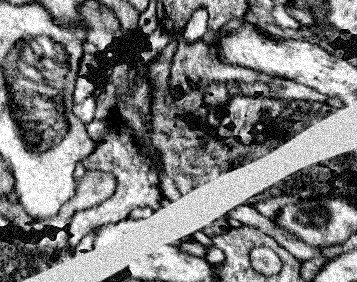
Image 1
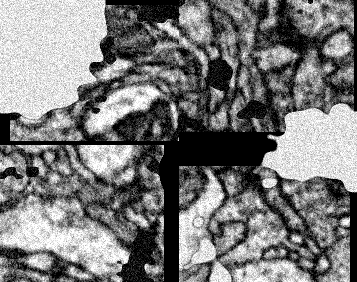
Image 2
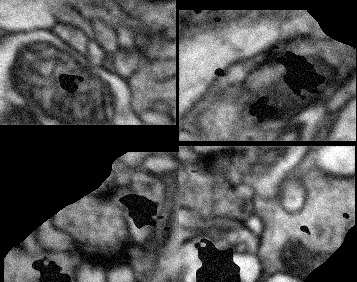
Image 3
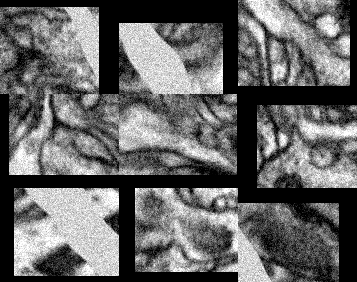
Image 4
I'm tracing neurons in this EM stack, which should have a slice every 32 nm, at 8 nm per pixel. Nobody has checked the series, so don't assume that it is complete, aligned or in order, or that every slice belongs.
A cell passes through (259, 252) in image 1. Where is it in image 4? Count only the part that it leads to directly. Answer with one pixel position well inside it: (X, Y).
(322, 158)

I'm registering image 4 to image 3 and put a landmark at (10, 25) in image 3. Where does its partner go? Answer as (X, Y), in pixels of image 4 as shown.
(247, 0)

